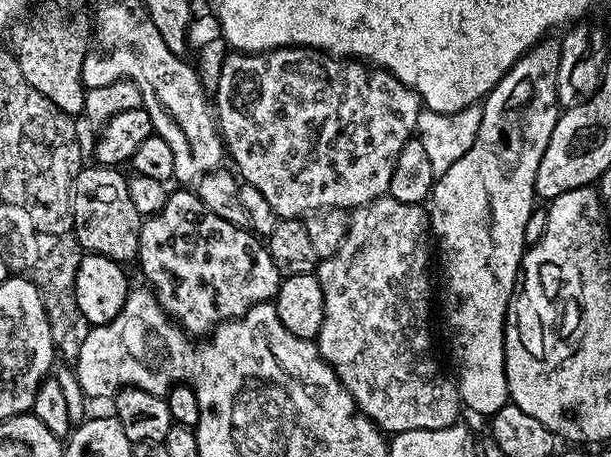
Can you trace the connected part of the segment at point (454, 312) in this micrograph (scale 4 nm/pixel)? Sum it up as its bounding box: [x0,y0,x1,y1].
[428,39,561,415]

